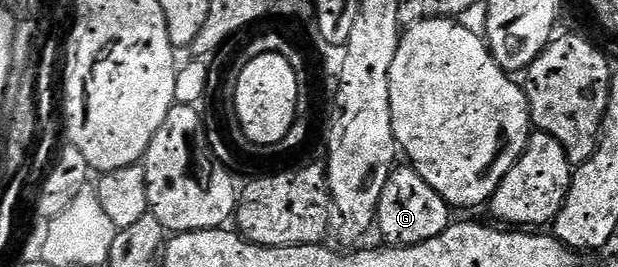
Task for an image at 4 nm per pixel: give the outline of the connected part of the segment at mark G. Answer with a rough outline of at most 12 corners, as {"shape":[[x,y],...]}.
{"shape":[[412,167],[394,168],[377,208],[386,245],[414,245],[451,223]]}

